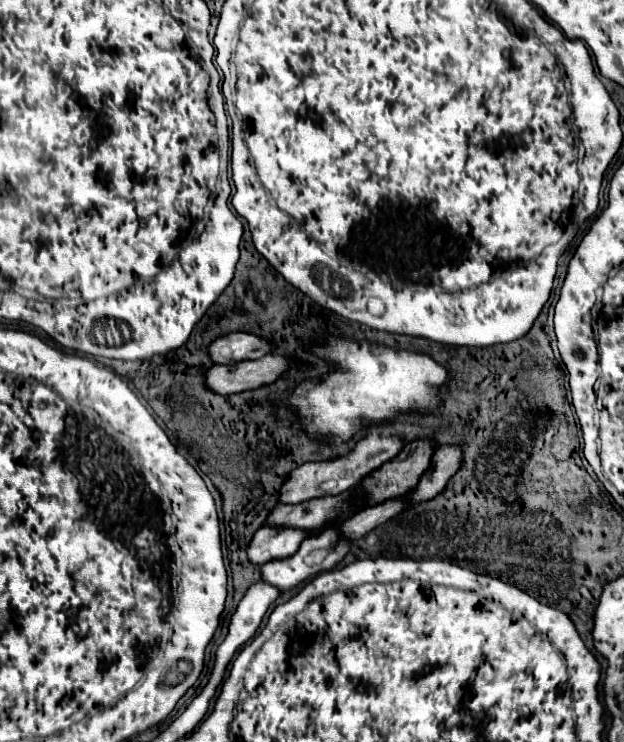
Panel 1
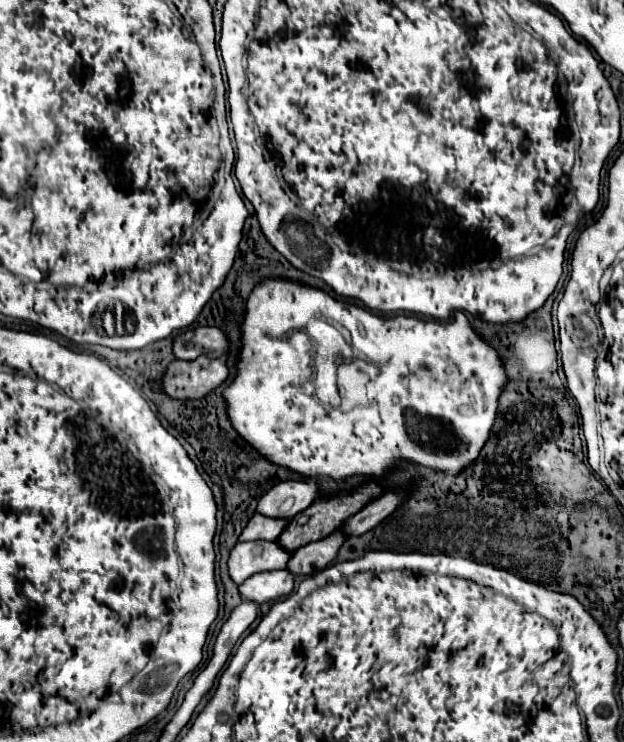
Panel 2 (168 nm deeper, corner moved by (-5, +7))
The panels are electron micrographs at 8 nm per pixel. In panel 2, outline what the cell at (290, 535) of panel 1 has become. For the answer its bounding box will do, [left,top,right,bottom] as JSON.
[229,541,289,585]

